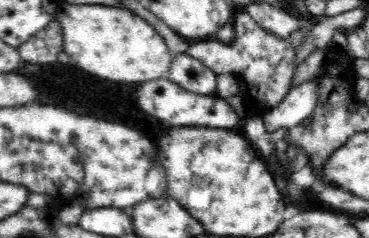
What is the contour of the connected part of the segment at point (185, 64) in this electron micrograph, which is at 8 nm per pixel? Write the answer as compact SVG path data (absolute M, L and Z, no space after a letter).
M176 54L166 75L168 80L180 87L202 95L215 95L217 91L217 75L200 60L190 54Z

